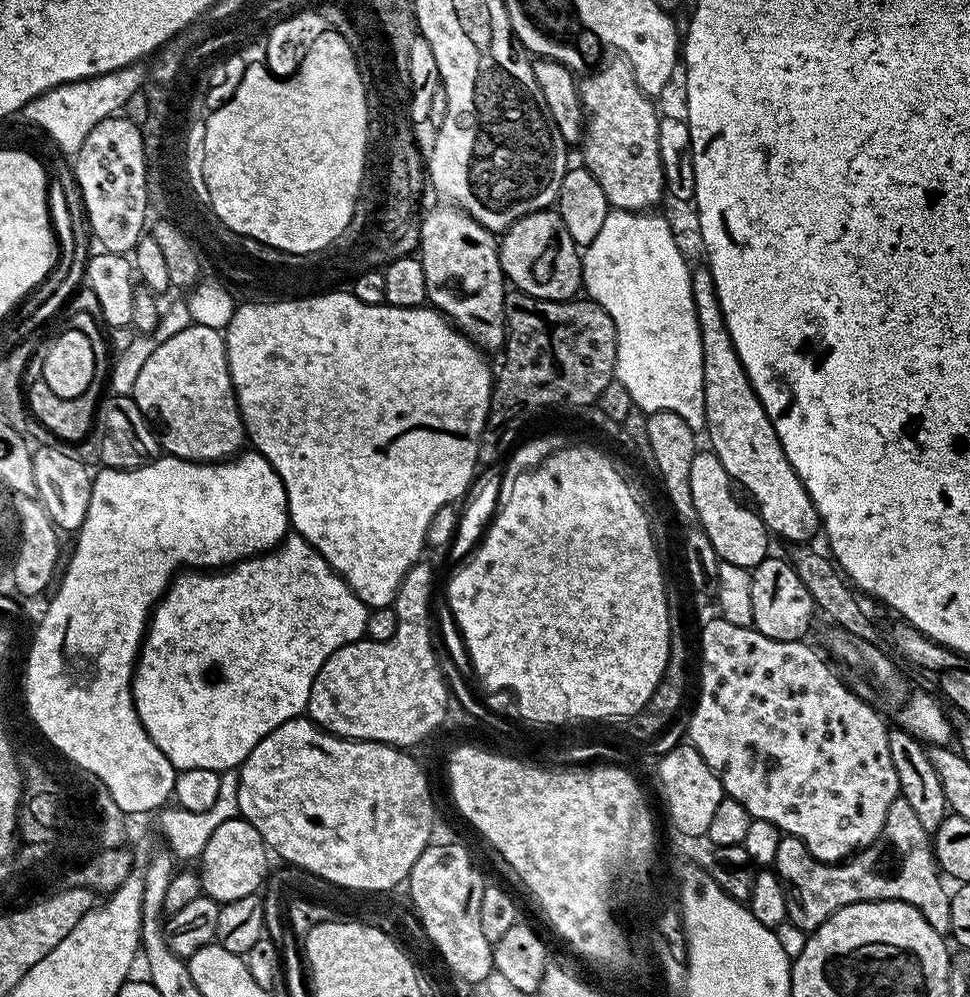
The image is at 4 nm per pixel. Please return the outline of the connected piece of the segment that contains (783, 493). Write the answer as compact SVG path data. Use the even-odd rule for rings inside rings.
M693 267L691 274L694 310L702 334L704 423L712 439L711 451L716 453L722 466L726 466L726 474L756 499L758 515L773 537L793 540L796 546L807 545L811 536L821 531L820 516L806 486L798 478L794 466L790 466L782 442L778 442L778 434L738 358L738 350L724 321L711 268Z

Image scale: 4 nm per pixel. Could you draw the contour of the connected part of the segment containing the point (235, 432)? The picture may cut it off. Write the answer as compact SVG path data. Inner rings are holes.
M193 323L186 330L166 338L166 342L158 345L154 354L146 358L142 370L138 370L130 395L149 424L158 429L161 449L167 455L183 460L219 462L235 457L245 447L244 420L240 416L240 407L236 405L223 331Z

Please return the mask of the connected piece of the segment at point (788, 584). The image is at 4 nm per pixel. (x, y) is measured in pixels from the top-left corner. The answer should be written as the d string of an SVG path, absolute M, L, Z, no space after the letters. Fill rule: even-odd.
M769 554L761 564L751 569L750 595L754 598L752 627L766 634L766 638L803 641L812 624L812 612L817 611L817 606L796 573L794 564L784 560L779 560L775 554Z

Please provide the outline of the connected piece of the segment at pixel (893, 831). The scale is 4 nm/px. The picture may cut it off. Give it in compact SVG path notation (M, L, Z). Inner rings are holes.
M897 798L890 806L890 814L876 841L868 848L861 848L847 862L827 864L816 860L801 840L781 835L774 871L780 883L790 889L788 920L804 934L815 932L838 910L867 900L906 902L918 909L936 932L952 931L952 898L949 889L944 889L933 841L922 822L918 822L910 802L902 798Z

